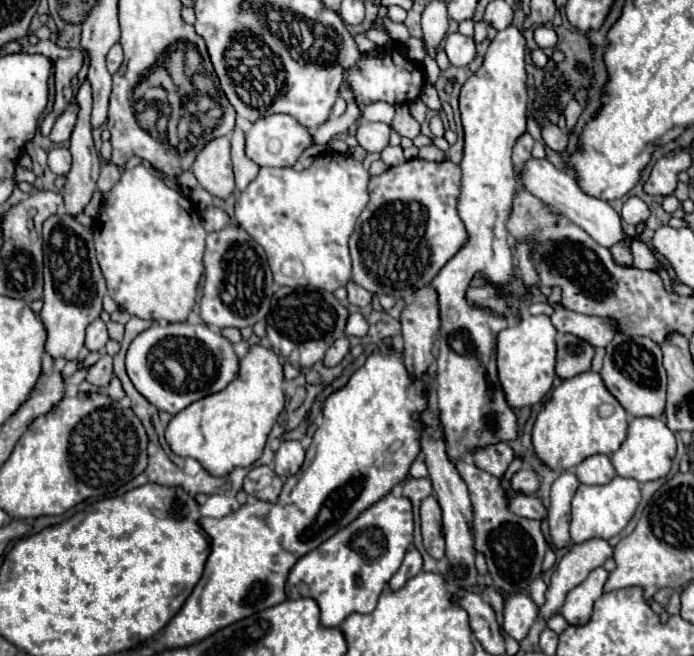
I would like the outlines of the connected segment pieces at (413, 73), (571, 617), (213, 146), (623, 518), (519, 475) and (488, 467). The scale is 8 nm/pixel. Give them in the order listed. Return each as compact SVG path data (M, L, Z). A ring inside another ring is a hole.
M387 47L383 51L377 51L373 57L361 57L353 67L345 69L341 89L349 89L353 93L353 99L359 109L365 109L371 103L383 101L389 105L401 105L401 103L413 103L425 85L425 73L423 67L415 61L411 61L403 47Z
M597 567L581 585L573 587L567 593L567 599L561 607L561 615L569 621L569 625L585 625L591 619L593 603L601 597L607 575L609 573L603 567Z
M219 137L207 143L207 147L197 155L191 171L211 195L219 199L229 197L235 191L231 155L229 155L229 139Z
M615 477L607 485L581 485L573 497L573 513L571 513L571 541L583 543L593 537L611 539L619 535L625 525L631 521L637 505L641 501L639 483L635 479Z
M521 469L513 475L511 479L511 489L515 493L525 493L531 495L539 489L539 481L537 481L537 473L533 469Z
M495 443L495 445L473 449L471 459L479 469L483 469L495 477L501 477L503 471L513 461L513 451L507 443Z

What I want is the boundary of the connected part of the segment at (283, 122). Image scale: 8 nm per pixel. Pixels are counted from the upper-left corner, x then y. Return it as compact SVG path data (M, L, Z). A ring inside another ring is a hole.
M275 113L257 119L249 133L247 133L247 145L245 153L251 161L255 161L261 167L291 167L299 159L299 155L313 143L311 133L305 125L301 125L295 117L285 113Z

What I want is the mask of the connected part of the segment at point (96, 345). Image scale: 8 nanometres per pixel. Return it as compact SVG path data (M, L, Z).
M95 319L95 321L87 327L87 341L85 341L87 351L103 351L107 341L109 341L109 335L107 335L105 323L103 323L101 319Z

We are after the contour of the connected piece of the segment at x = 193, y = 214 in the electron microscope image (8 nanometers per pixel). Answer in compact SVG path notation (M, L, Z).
M137 165L127 169L119 183L105 195L99 217L93 225L97 261L107 281L107 291L113 301L129 315L139 319L163 319L167 323L183 323L197 305L197 287L203 275L203 251L205 251L205 229L201 225L197 207L179 193L167 187L163 181L151 175L151 169Z

